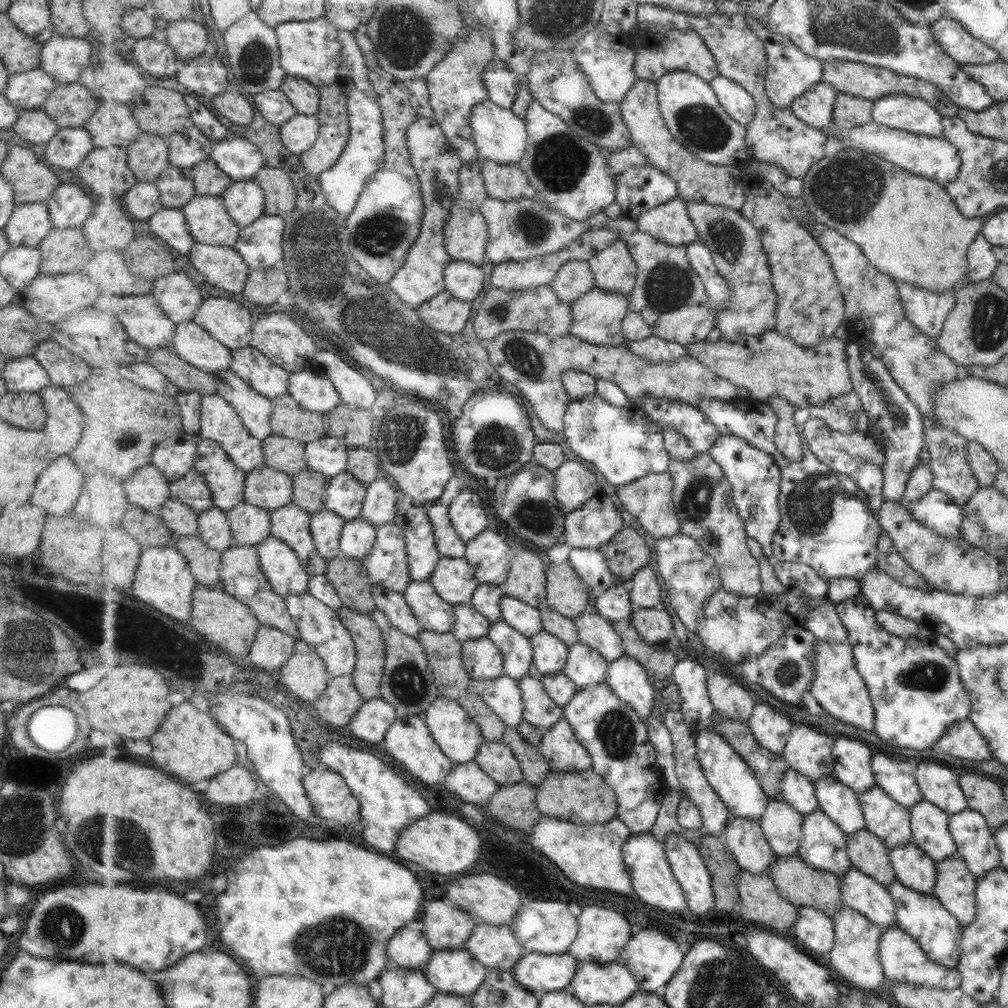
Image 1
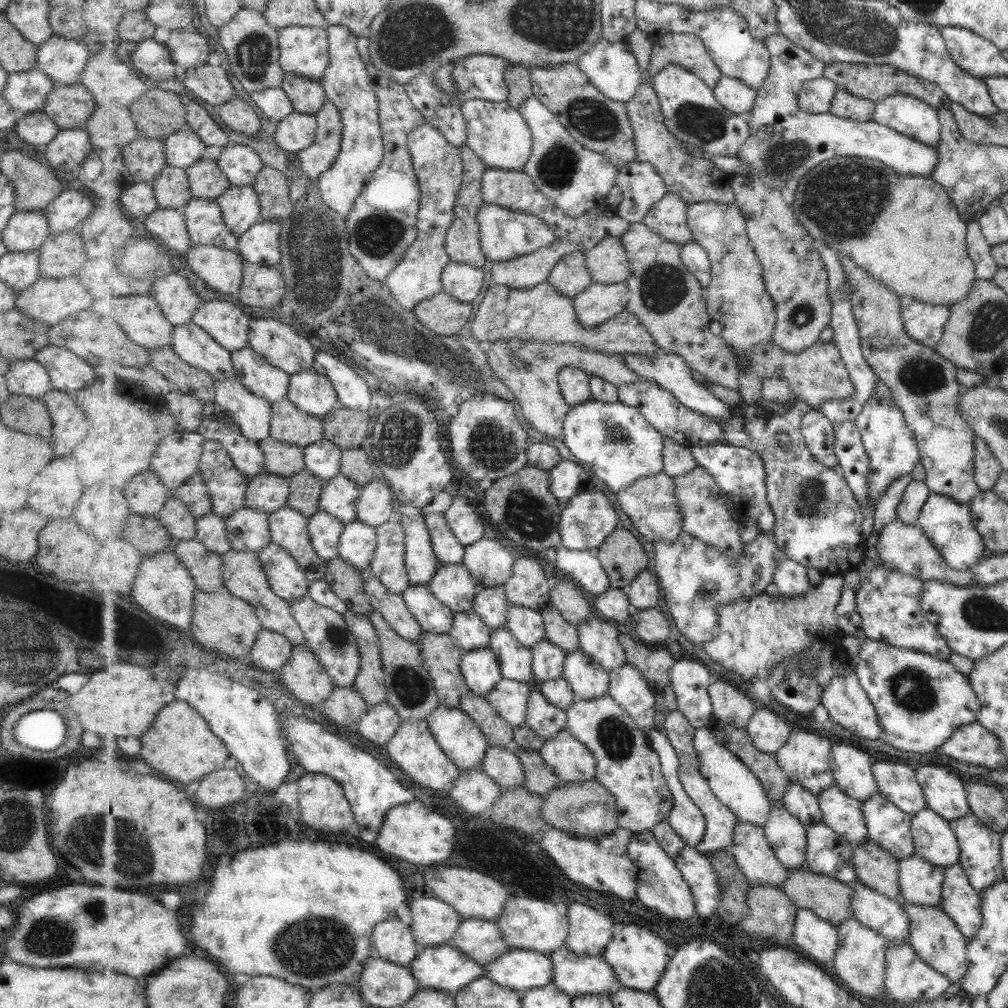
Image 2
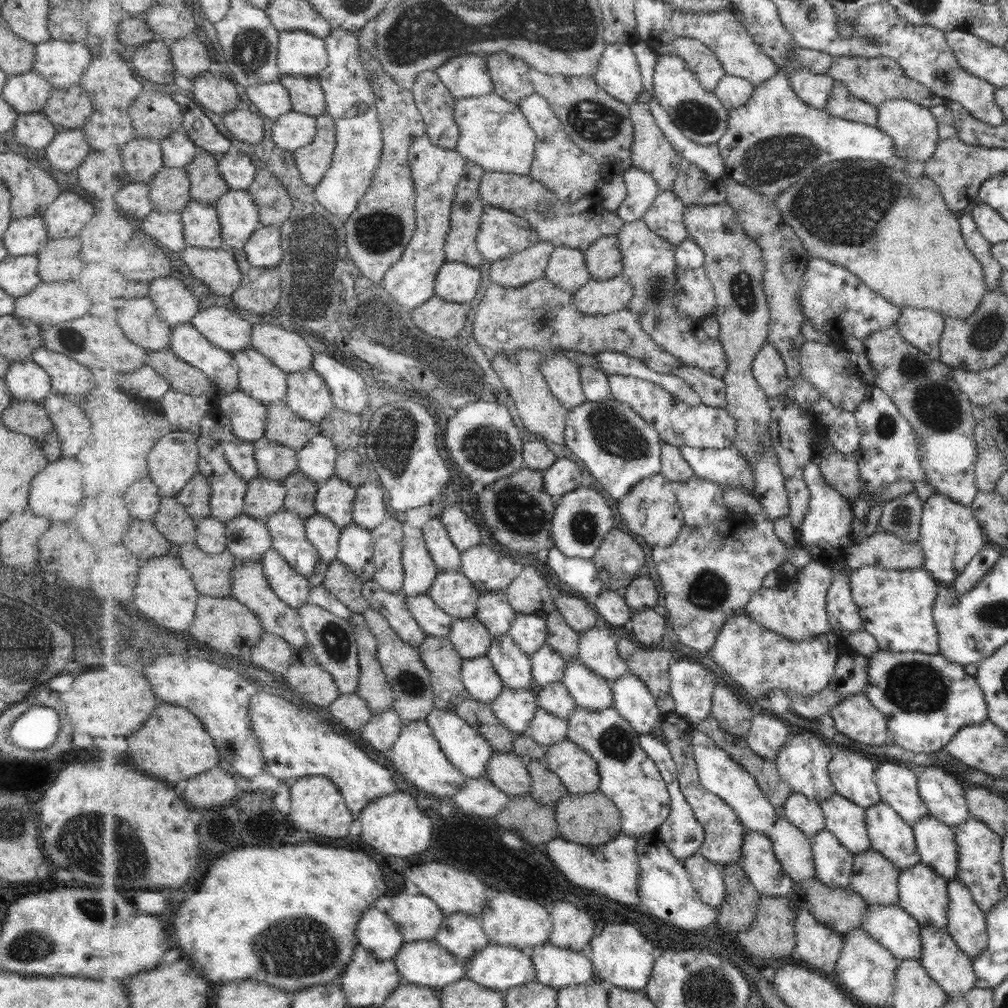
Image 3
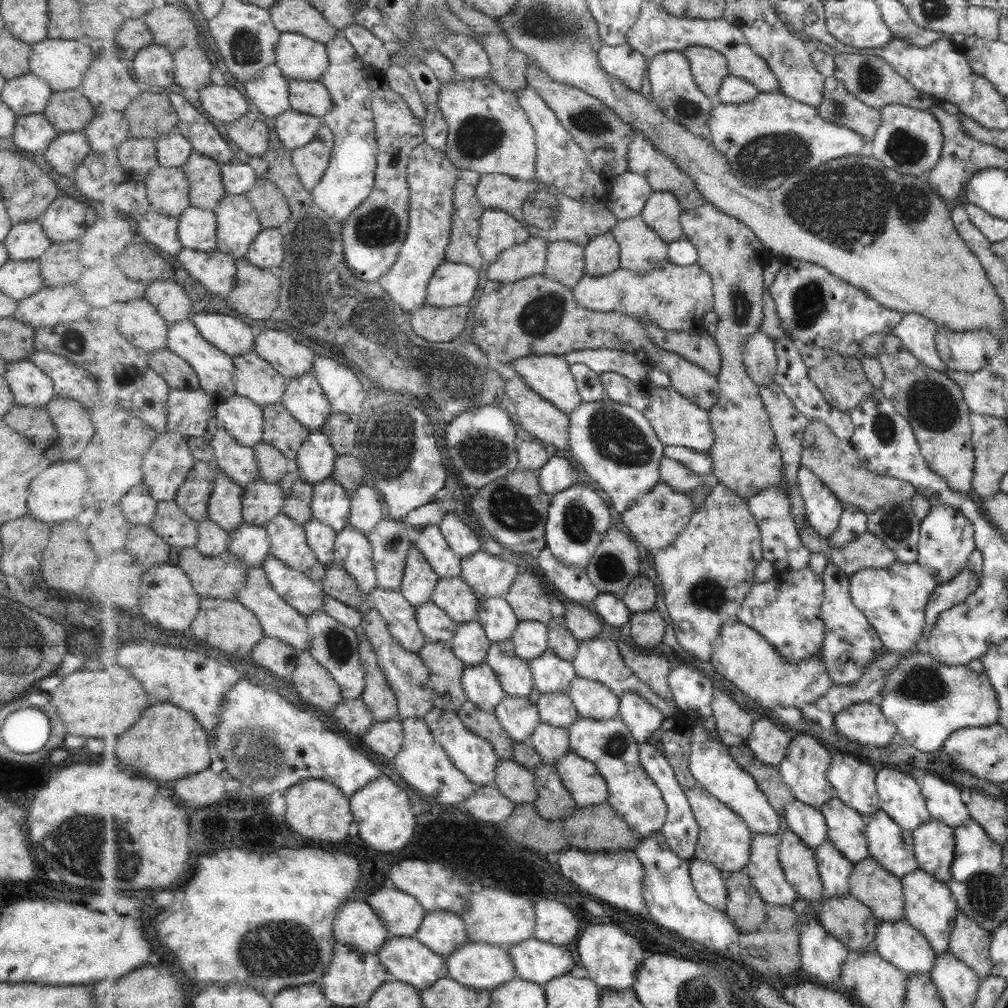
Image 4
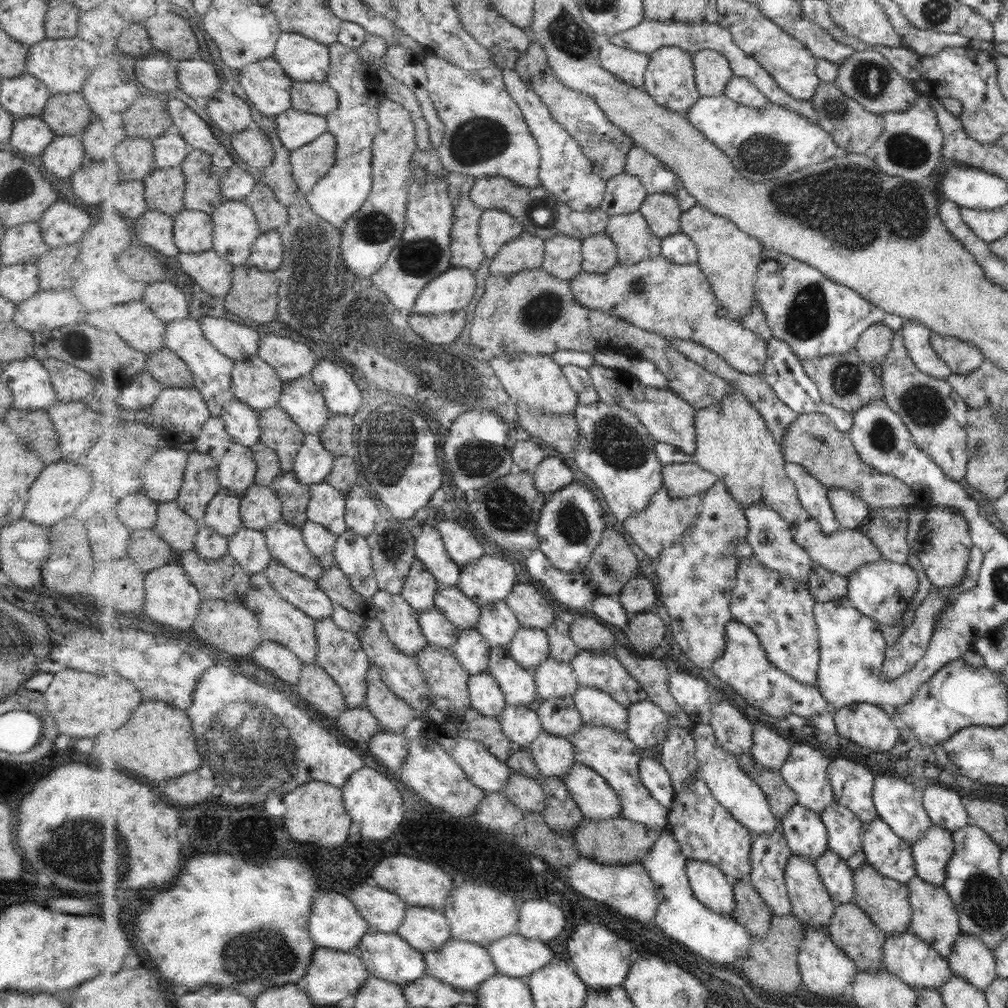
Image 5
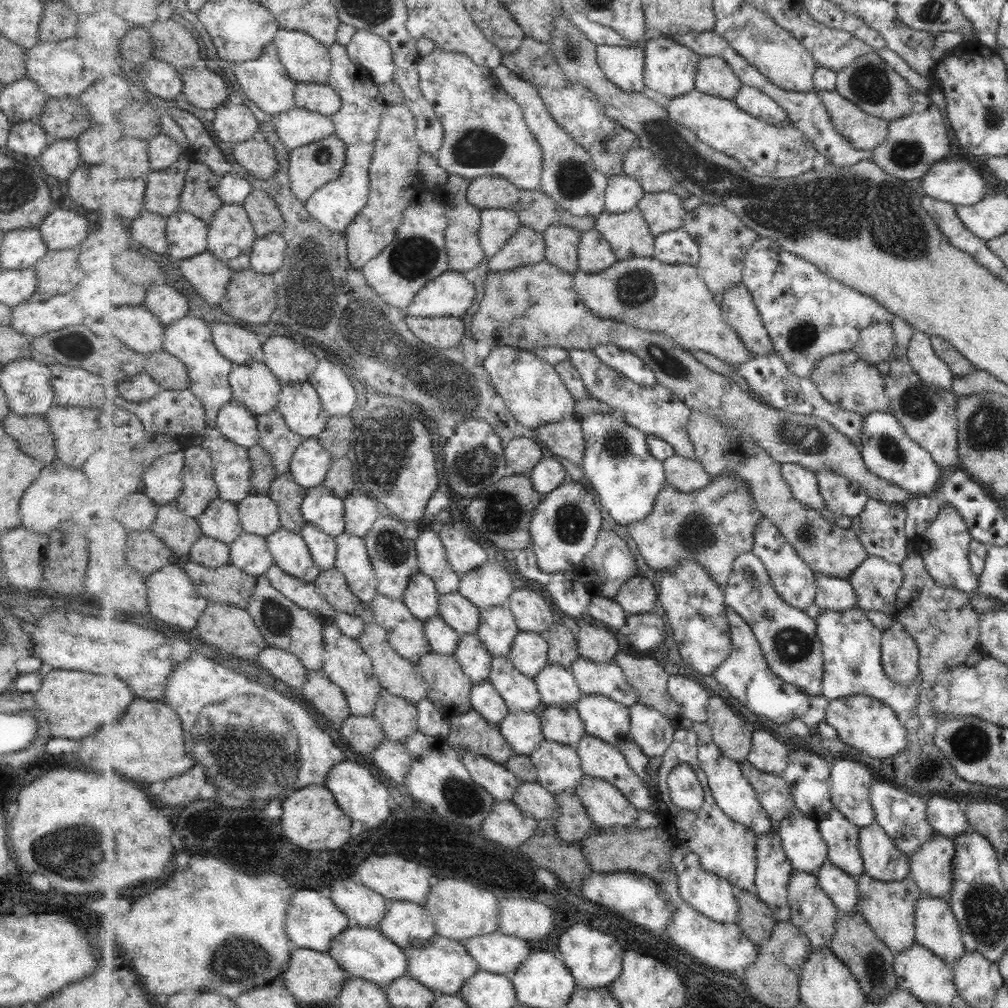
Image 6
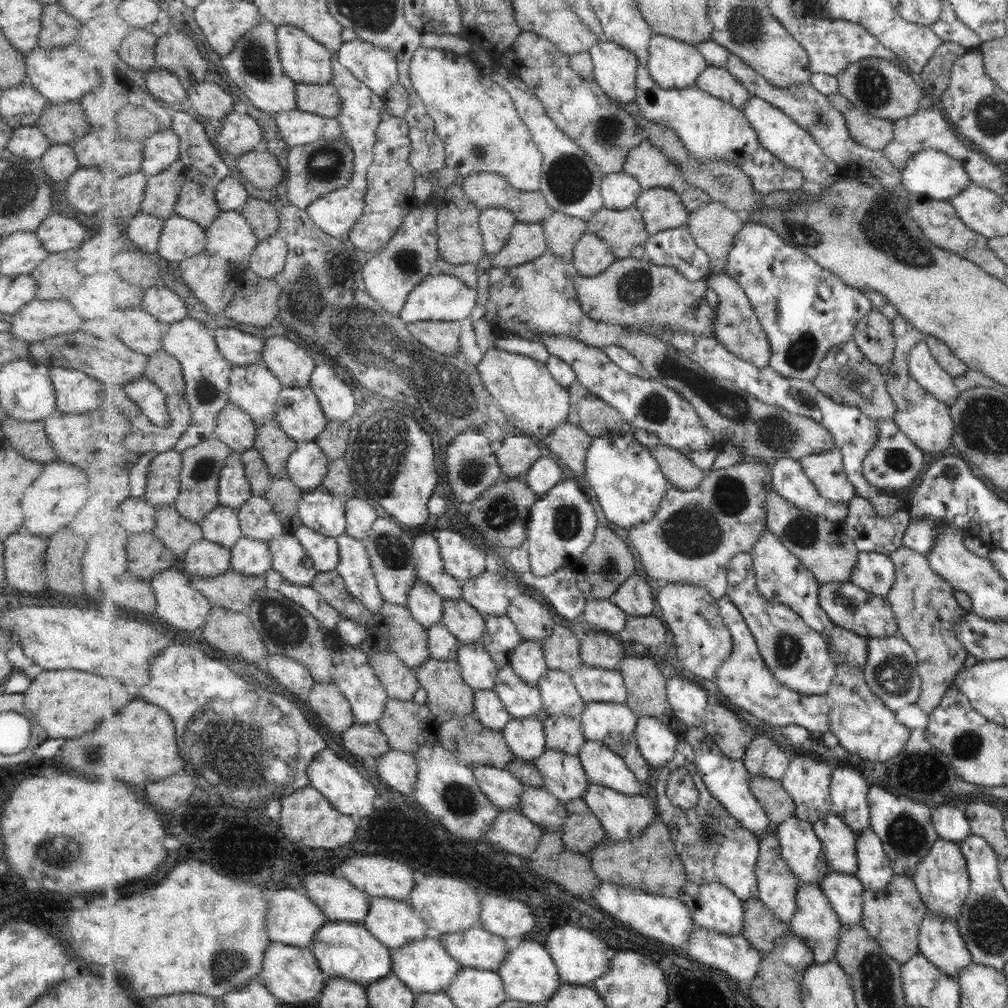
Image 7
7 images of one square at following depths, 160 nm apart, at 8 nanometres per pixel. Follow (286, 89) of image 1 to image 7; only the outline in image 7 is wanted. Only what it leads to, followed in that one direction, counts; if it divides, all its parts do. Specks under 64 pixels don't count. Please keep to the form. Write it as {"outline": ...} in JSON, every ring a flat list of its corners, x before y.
{"outline":[[333,82,324,85,298,83,296,97,298,109,309,113,337,119,343,110,342,95]]}

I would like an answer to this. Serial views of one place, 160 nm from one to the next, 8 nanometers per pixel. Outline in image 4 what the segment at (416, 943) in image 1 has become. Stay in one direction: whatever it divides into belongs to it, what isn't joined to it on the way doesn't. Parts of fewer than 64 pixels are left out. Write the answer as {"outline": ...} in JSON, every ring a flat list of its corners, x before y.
{"outline":[[351,898,339,907,334,922,334,937,339,942,350,946,355,950,378,954,381,945,384,945,393,934,387,930,382,918,375,909,363,898]]}

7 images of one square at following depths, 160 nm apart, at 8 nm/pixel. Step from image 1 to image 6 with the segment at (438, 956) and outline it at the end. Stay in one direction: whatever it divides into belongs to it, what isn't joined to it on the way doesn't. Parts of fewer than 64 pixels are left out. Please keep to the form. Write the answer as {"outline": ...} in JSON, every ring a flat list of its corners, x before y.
{"outline":[[353,924,344,933,339,933,331,943,328,953,343,967,349,977,366,978,382,987,408,974,408,958,405,948,395,944,378,928,359,927]]}

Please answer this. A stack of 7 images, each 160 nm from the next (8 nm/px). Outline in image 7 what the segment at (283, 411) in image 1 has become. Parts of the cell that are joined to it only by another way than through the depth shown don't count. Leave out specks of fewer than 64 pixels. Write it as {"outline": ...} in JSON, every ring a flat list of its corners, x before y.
{"outline":[[277,419,258,425,254,448,263,455,270,473,275,478,286,474,289,457,298,446,299,443,282,429]]}

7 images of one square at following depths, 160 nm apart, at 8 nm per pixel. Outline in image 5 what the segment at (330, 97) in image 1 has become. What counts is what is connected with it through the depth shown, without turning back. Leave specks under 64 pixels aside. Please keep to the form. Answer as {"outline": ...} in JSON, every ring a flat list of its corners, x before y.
{"outline":[[327,131,310,145,290,151,292,170,299,188,309,194,327,173,334,168,338,152,338,140]]}

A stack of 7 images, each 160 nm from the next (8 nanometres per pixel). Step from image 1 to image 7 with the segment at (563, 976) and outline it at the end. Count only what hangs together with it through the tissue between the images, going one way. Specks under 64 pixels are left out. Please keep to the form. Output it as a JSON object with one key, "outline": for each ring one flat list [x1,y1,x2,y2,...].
{"outline":[[431,934,420,941,411,941,399,948,392,949,394,974,396,974,411,990,421,993,446,992,463,968,457,962,446,946,440,941,439,936]]}

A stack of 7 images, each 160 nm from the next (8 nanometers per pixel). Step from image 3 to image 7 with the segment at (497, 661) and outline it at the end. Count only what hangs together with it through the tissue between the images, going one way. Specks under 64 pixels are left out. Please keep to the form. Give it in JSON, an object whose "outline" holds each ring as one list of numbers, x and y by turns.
{"outline":[[511,664,500,667,494,691,497,692,499,698,502,698,512,718,537,716,543,710,542,690,533,688,532,684,525,682]]}

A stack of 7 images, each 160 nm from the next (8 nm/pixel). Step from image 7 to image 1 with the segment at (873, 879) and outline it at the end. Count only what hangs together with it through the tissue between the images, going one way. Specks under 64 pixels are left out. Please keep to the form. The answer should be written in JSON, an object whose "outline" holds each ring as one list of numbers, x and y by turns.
{"outline":[[883,788,859,793,858,798,866,815,866,829,878,834,888,847,895,848,913,840,907,807,895,803]]}

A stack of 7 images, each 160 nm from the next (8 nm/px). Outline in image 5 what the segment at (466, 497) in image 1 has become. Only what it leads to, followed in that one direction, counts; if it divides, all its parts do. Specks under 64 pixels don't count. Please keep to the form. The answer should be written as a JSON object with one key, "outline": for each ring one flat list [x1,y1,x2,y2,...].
{"outline":[[443,520,435,526,446,544,450,557,461,567,485,556,481,542,459,522]]}

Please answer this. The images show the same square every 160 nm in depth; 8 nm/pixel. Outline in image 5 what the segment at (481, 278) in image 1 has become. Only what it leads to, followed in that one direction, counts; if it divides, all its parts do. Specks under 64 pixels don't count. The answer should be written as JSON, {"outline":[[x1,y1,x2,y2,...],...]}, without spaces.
{"outline":[[453,266,423,290,412,312,429,315,464,311,475,296,475,288,474,272]]}

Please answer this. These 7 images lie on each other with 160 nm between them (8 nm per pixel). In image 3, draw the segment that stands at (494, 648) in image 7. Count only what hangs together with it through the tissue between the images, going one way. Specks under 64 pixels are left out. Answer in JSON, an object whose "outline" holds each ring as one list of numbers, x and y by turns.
{"outline":[[485,591,478,600,476,617,497,637,510,632,518,613,511,606,506,591]]}

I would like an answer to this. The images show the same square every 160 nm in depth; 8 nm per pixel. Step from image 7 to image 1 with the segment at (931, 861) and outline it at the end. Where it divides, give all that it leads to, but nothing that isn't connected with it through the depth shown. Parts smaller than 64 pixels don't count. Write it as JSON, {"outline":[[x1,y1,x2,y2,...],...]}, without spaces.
{"outline":[[919,801,908,808,912,843,926,851,937,864,955,856,952,836,947,832,948,816,939,807,927,801]]}

